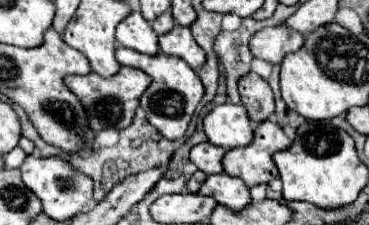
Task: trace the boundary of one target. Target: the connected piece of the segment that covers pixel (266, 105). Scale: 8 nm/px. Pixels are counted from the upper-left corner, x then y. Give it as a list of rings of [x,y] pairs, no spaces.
[[[248,72],[238,82],[238,90],[240,90],[240,100],[248,110],[252,124],[260,124],[272,116],[274,96],[272,96],[270,84],[264,78],[260,78],[254,72]]]

